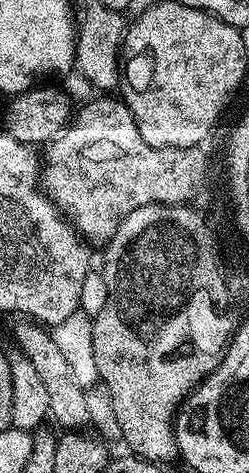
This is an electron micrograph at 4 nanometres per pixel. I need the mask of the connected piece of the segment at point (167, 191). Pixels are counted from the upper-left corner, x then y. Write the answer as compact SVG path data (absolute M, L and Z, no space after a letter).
M110 95L95 96L95 101L90 101L82 110L75 112L72 117L72 123L67 125L53 141L49 142L48 148L44 153L44 189L55 206L64 214L67 221L70 222L82 235L92 243L94 241L102 241L108 243L112 239L112 235L116 235L116 231L120 227L120 223L128 215L132 215L132 211L136 211L145 205L185 205L193 202L196 195L196 189L199 186L199 178L205 175L208 170L206 157L207 150L197 149L196 147L188 146L186 149L180 147L152 147L148 143L144 143L144 139L140 139L140 131L138 124L134 121L134 116L130 113L130 108L126 106L125 101L115 99Z

